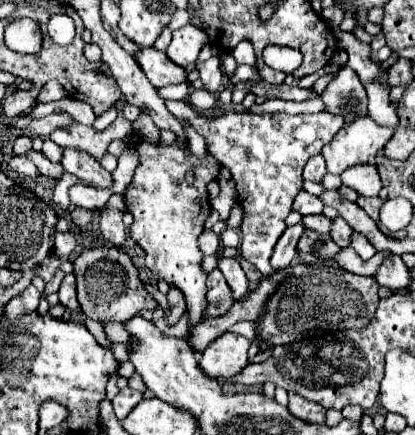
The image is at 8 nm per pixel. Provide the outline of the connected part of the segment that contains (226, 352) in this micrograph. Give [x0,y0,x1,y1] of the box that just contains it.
[198,333,250,377]

